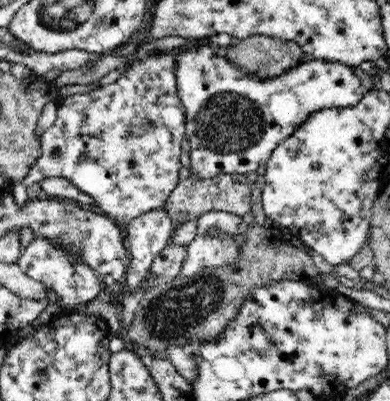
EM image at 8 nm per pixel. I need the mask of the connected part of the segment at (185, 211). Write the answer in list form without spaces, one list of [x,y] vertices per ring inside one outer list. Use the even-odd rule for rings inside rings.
[[[190,172],[188,178],[180,180],[164,203],[164,210],[168,212],[168,216],[172,220],[173,229],[180,228],[186,221],[196,220],[197,217],[209,211],[224,211],[240,217],[251,211],[252,188],[245,175],[220,174],[210,177],[210,179],[197,179],[197,175]]]

